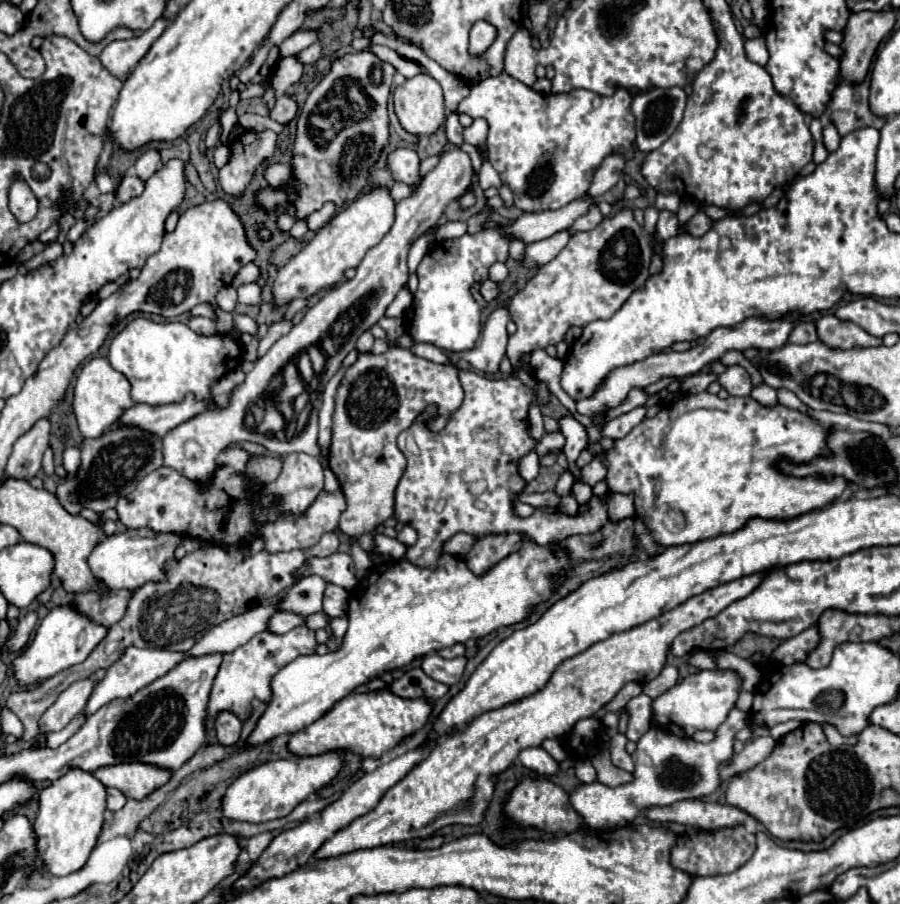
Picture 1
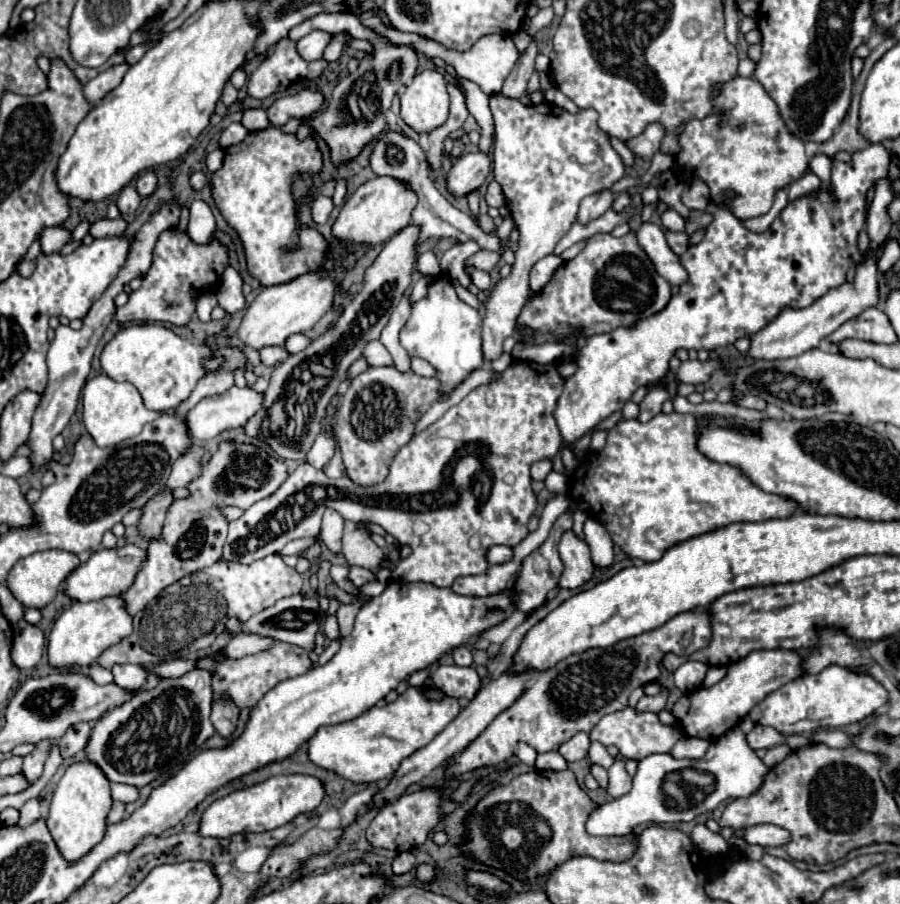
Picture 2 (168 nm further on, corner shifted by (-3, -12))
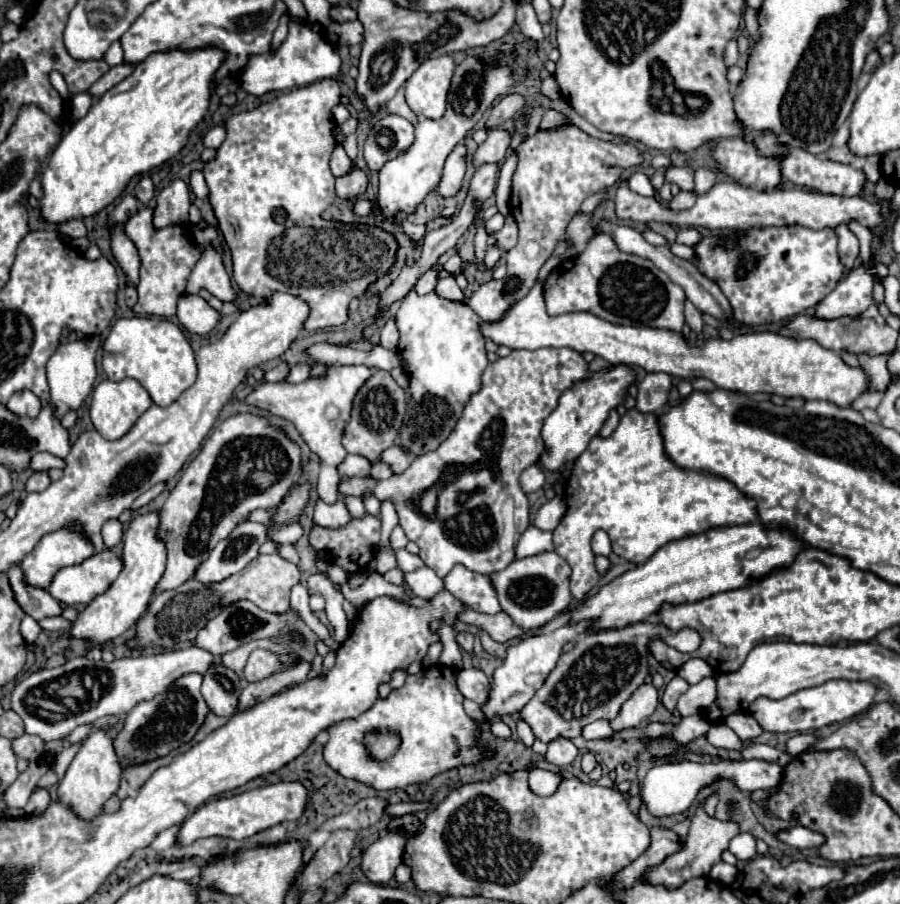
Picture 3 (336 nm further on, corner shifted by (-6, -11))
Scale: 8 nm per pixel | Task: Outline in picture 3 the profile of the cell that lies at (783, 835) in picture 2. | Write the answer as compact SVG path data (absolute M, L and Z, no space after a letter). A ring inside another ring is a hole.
M792 825L784 831L780 831L776 835L778 841L794 847L794 849L814 849L814 847L820 847L824 843L824 837L816 831L810 831L802 825Z

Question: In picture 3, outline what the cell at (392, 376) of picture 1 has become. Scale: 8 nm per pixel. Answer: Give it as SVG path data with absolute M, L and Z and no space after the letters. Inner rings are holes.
M376 371L356 393L354 403L352 403L352 417L350 423L346 425L342 445L348 453L362 455L370 461L370 465L376 465L382 461L382 451L392 447L400 427L404 423L406 415L406 399L404 399L404 389L392 379L388 371Z

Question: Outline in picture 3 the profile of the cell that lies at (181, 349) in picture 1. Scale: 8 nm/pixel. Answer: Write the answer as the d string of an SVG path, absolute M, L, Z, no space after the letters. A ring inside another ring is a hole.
M160 317L118 319L102 343L102 369L110 381L122 381L126 377L136 379L150 393L152 401L160 407L168 407L170 403L174 403L180 397L180 393L186 391L196 381L196 357L188 339L178 329L178 325Z

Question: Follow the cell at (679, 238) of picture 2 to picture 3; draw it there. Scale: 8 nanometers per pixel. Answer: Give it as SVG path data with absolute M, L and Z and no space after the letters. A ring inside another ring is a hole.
M652 221L650 223L650 229L654 229L656 233L660 233L662 237L668 239L668 243L674 243L676 241L676 229L668 223L658 223L658 221Z

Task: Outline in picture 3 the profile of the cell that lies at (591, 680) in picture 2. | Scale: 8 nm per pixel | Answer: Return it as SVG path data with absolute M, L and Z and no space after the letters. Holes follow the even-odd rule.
M636 623L624 631L586 633L576 639L574 647L560 655L556 667L550 671L544 685L518 713L526 721L536 739L552 743L560 737L574 739L582 735L582 729L598 719L612 721L622 705L650 675L648 653L652 641L664 641L666 645L683 653L692 653L700 647L702 637L694 629L672 631L662 623Z

